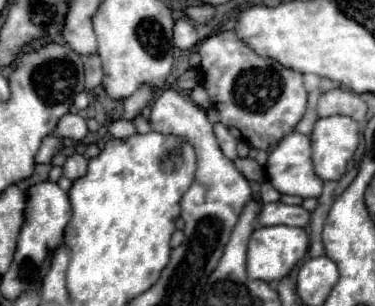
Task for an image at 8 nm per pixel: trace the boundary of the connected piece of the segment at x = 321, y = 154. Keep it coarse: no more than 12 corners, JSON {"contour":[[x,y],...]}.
{"contour":[[351,117],[319,119],[311,133],[313,167],[337,181],[359,145]]}

